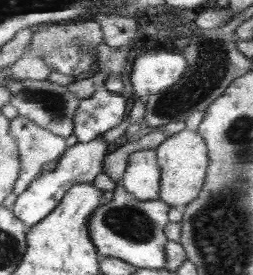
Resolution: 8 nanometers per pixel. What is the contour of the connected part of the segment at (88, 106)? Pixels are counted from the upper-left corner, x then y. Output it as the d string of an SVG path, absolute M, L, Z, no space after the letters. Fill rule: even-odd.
M103 87L92 97L81 99L74 116L74 135L78 142L93 142L111 128L120 126L125 121L125 116L127 116L127 98Z

